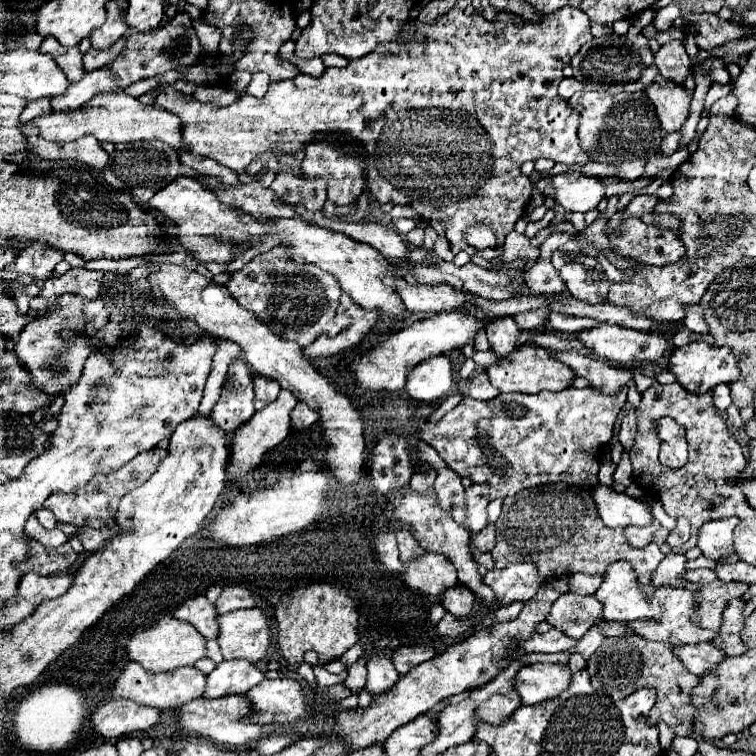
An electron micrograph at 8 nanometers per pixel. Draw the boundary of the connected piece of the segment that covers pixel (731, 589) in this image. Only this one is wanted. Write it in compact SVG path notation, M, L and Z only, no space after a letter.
M711 569L685 571L685 581L699 585L697 589L699 607L693 611L693 623L709 631L719 631L721 613L727 607L727 601L743 597L743 593L749 589L749 585L741 581L729 581L729 583L721 581Z

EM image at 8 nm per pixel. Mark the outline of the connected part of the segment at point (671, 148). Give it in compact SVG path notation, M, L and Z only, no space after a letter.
M669 133L663 141L661 141L661 147L659 147L659 153L661 155L673 155L679 147L679 139L681 139L681 133Z

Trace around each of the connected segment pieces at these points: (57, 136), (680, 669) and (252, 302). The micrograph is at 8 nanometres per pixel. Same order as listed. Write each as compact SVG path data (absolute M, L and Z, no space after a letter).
M123 91L97 93L91 101L75 111L53 111L31 125L39 127L41 137L49 141L75 141L83 135L95 135L99 143L133 143L133 141L163 141L173 149L181 149L181 119L167 109L157 109L157 105L143 105Z
M637 635L605 637L597 651L589 657L587 673L593 687L613 699L627 697L629 693L643 687L655 689L657 701L649 711L649 723L655 727L659 721L663 721L675 731L675 735L691 735L691 721L697 709L689 705L689 691L699 683L699 677L693 677L693 673L683 667L683 663L671 653L671 647L641 639Z
M285 247L257 255L243 269L235 271L225 287L241 307L255 313L257 321L269 325L279 337L297 341L301 347L311 345L319 335L335 337L351 325L347 315L337 313L341 297L339 281L319 267L289 261Z

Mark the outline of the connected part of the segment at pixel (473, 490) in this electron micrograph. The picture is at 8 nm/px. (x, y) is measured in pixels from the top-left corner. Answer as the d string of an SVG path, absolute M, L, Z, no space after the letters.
M471 485L465 489L465 509L467 517L463 527L469 533L479 533L487 525L487 503L489 503L489 485Z

